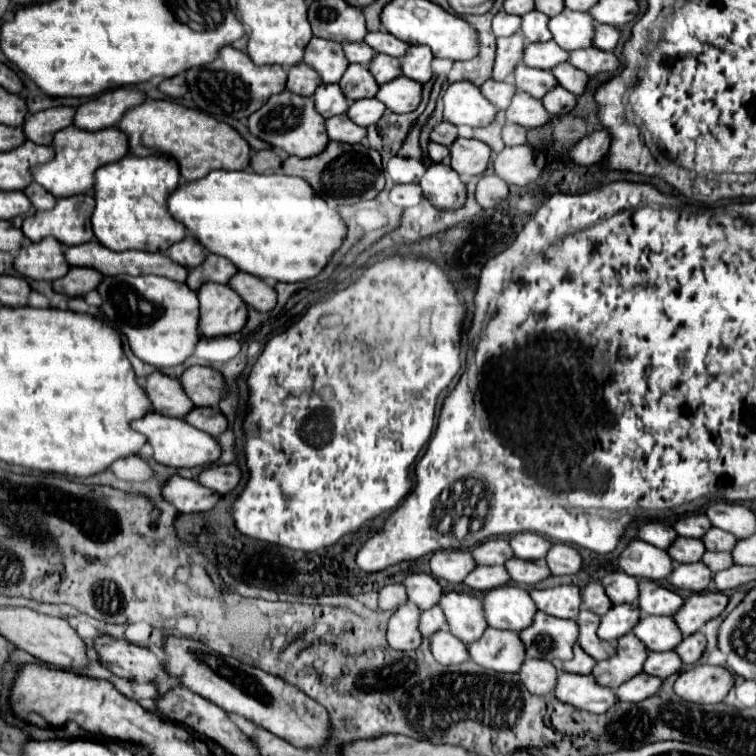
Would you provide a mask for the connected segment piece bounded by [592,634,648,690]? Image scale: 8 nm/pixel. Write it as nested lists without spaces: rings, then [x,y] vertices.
[[[626,634],[618,640],[618,654],[598,662],[592,674],[602,686],[616,690],[620,684],[628,682],[630,678],[642,672],[646,658],[646,646],[634,634]]]

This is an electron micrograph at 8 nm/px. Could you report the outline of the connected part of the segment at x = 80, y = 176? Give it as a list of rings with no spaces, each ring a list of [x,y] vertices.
[[[68,126],[54,136],[52,146],[56,150],[54,160],[32,168],[32,176],[38,184],[42,184],[56,198],[66,198],[66,196],[92,192],[94,190],[94,172],[100,166],[122,160],[128,154],[128,136],[124,132],[120,132],[120,128],[104,128],[104,130],[88,132],[88,130],[82,130],[76,126]]]

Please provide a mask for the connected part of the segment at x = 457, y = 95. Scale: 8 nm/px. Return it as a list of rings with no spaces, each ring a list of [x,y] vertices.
[[[454,82],[444,94],[444,120],[472,128],[488,126],[496,118],[496,108],[472,82]]]

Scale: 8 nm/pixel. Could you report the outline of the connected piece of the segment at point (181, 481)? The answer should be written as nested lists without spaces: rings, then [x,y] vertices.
[[[172,476],[168,484],[162,488],[162,496],[180,512],[212,510],[216,502],[222,498],[218,492],[198,484],[196,480],[188,480],[182,476]]]

